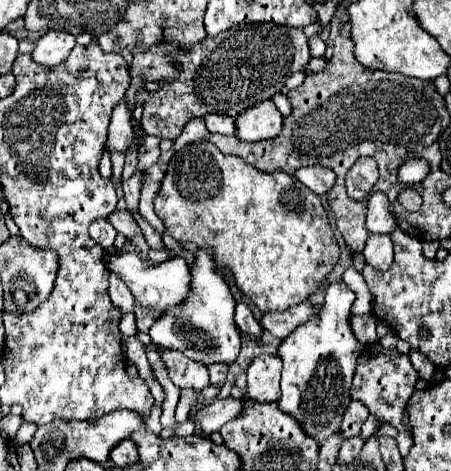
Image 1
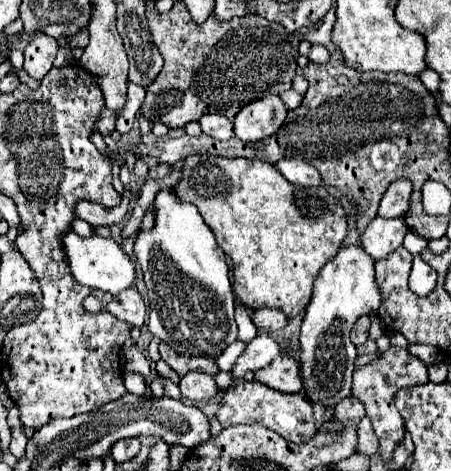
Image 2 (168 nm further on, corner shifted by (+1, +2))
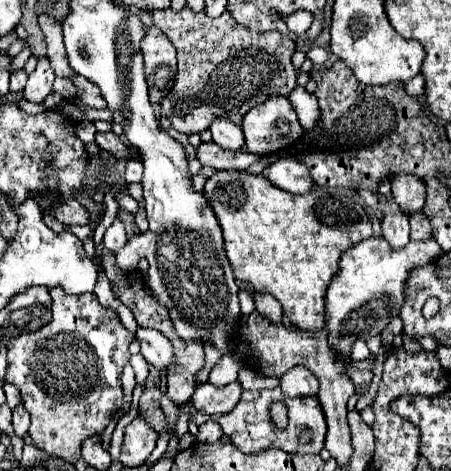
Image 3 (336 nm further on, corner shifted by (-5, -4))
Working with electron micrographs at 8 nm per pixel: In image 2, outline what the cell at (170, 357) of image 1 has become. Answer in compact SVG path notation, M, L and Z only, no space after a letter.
M188 372L180 380L180 392L182 392L182 398L198 402L198 400L212 400L220 392L220 388L216 386L216 380L212 374Z

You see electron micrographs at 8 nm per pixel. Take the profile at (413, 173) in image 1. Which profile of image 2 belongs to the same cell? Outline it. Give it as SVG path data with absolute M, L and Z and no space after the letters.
M406 178L394 180L388 190L382 196L378 216L382 218L400 218L408 212L410 206L410 194L412 194L412 182Z

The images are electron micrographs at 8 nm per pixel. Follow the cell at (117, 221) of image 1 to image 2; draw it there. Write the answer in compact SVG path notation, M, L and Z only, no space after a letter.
M126 196L116 208L106 208L106 206L100 206L96 202L78 202L76 204L76 216L92 226L118 224L126 218L126 212L128 212L128 198Z

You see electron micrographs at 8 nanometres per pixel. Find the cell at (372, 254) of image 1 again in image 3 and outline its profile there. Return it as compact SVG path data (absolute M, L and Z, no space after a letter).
M402 211L382 216L382 238L394 248L400 250L410 241L409 217Z

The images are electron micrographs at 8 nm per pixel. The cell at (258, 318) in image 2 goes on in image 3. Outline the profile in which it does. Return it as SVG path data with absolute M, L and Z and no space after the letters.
M254 294L254 302L256 302L256 310L270 318L274 324L282 324L282 306L278 306L272 296L266 294Z

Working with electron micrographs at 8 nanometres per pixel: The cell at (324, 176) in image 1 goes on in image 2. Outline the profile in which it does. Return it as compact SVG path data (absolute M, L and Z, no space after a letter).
M282 158L274 166L290 184L300 184L300 186L318 186L320 184L318 170L310 164L306 164L304 160Z

